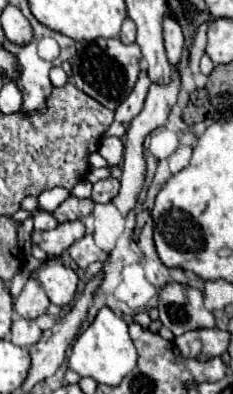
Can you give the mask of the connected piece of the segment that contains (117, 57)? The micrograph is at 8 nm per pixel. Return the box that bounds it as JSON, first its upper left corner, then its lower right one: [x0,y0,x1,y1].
[70,38,140,110]

